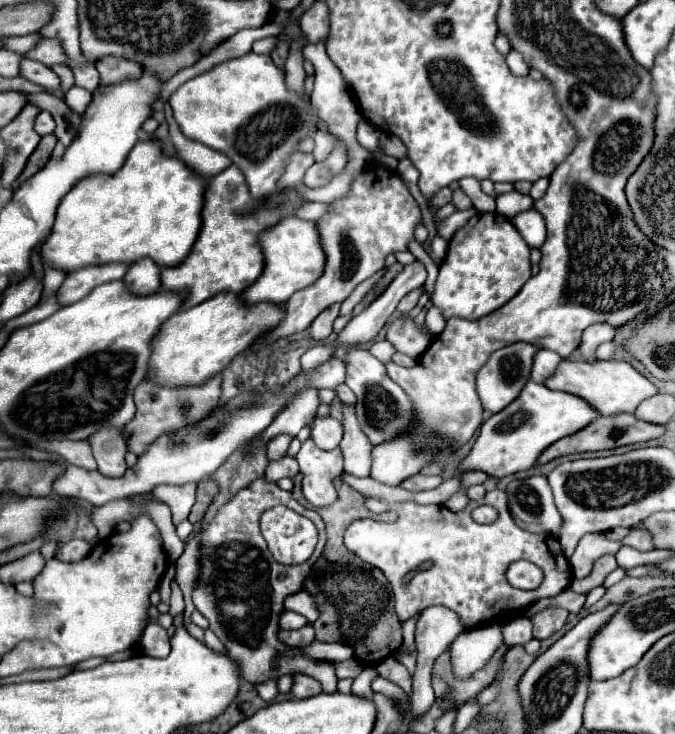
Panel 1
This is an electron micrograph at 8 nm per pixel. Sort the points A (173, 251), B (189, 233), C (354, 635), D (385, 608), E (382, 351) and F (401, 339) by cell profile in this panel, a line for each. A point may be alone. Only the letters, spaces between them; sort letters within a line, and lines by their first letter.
A B
C D
E
F

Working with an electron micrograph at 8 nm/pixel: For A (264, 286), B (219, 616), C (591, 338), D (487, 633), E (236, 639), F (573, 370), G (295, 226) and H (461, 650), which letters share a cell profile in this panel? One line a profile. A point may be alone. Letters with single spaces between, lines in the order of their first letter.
A G
B E
C
D H
F

